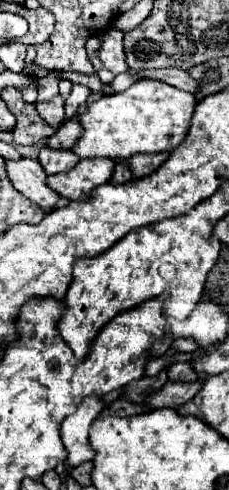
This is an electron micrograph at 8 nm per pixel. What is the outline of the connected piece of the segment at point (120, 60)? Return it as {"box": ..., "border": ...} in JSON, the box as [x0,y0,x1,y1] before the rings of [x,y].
{"box":[100,29,128,75],"border":[[[110,29],[110,31],[104,33],[104,41],[102,41],[102,47],[100,47],[100,59],[104,63],[104,69],[112,71],[114,75],[124,73],[128,69],[126,55],[124,55],[124,49],[122,49],[122,37],[124,37],[122,31]]]}

